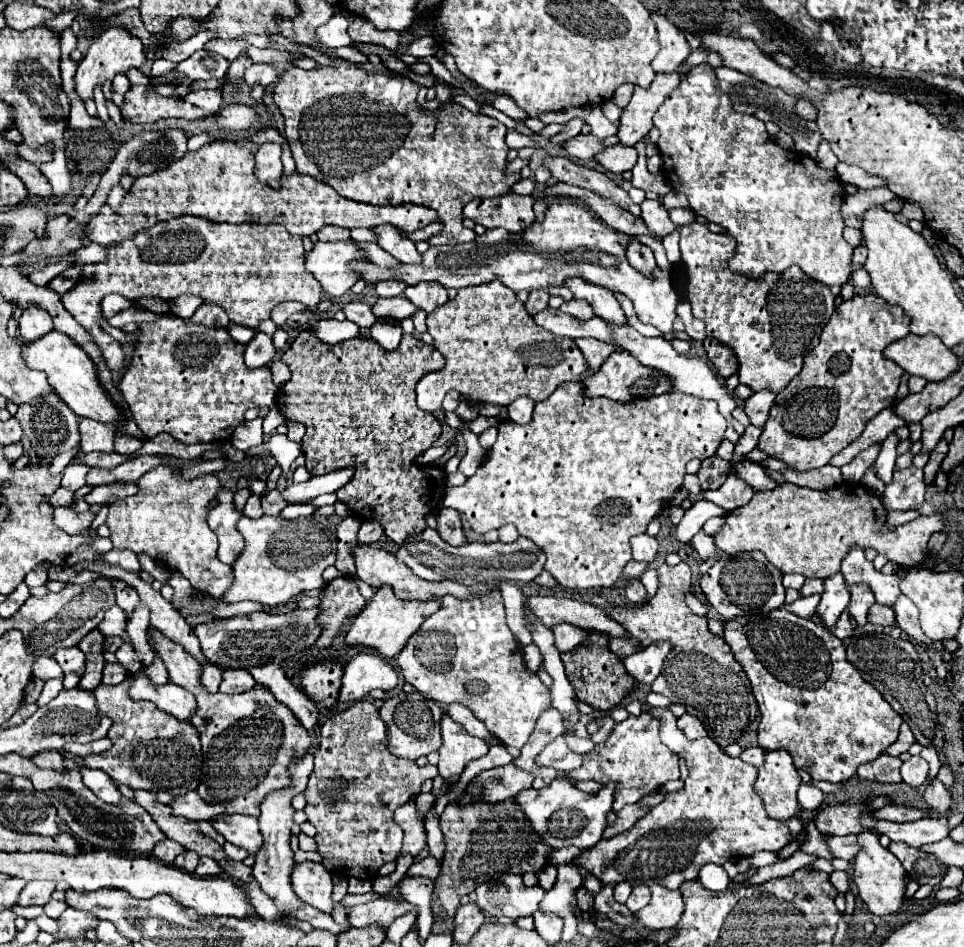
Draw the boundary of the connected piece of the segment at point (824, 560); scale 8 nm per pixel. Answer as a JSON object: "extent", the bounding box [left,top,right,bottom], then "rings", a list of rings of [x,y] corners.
{"extent":[714,482,946,578],"rings":[[[842,482],[840,486],[834,486],[822,492],[794,486],[794,484],[784,484],[768,492],[756,492],[746,506],[740,506],[728,512],[722,528],[714,534],[714,542],[722,552],[730,556],[740,554],[740,552],[760,550],[782,574],[798,572],[806,578],[828,578],[840,572],[840,562],[848,554],[850,546],[860,546],[864,550],[870,546],[876,552],[886,554],[888,560],[900,568],[920,566],[928,556],[928,546],[926,546],[928,538],[934,532],[942,532],[944,526],[946,524],[942,520],[942,514],[936,512],[932,516],[918,516],[916,520],[890,530],[886,526],[886,508],[882,506],[882,500],[878,496],[872,496],[864,486],[858,486],[858,484]]]}

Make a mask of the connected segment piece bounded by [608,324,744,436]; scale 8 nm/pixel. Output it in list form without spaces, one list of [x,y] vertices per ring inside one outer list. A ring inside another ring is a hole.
[[[608,324],[612,330],[614,330],[614,338],[618,342],[618,346],[622,346],[622,350],[628,350],[630,354],[634,354],[634,358],[638,358],[640,364],[648,366],[648,368],[654,368],[662,374],[666,374],[666,378],[670,378],[674,390],[678,392],[684,392],[684,394],[692,394],[692,396],[702,396],[702,398],[712,398],[718,402],[724,418],[734,426],[734,430],[742,436],[744,434],[744,426],[732,418],[732,410],[738,406],[736,404],[736,398],[732,392],[728,392],[726,386],[720,384],[718,376],[712,372],[710,364],[706,358],[700,358],[700,356],[684,356],[684,354],[678,354],[672,344],[664,338],[646,338],[642,334],[638,334],[632,326],[616,326],[616,324]]]

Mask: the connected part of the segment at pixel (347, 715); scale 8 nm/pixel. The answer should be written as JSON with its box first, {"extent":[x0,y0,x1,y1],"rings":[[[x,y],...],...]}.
{"extent":[304,700,438,880],"rings":[[[368,700],[354,702],[348,710],[342,710],[336,716],[328,718],[320,728],[320,740],[320,748],[314,754],[314,772],[306,788],[308,804],[304,812],[308,822],[314,824],[314,828],[318,830],[314,840],[318,844],[322,864],[328,872],[374,880],[378,878],[380,866],[384,866],[386,862],[394,862],[398,858],[398,850],[402,848],[402,828],[392,818],[396,808],[418,796],[422,782],[428,778],[436,778],[438,768],[432,764],[420,768],[414,760],[390,754],[386,746],[386,726],[378,714],[378,708]]]}

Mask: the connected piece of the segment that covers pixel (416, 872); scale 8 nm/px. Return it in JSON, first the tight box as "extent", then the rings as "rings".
{"extent":[408,856,440,880],"rings":[[[428,856],[422,862],[416,862],[414,866],[410,866],[408,870],[410,876],[426,876],[430,880],[436,880],[436,876],[440,874],[440,860],[436,860],[434,856]]]}

